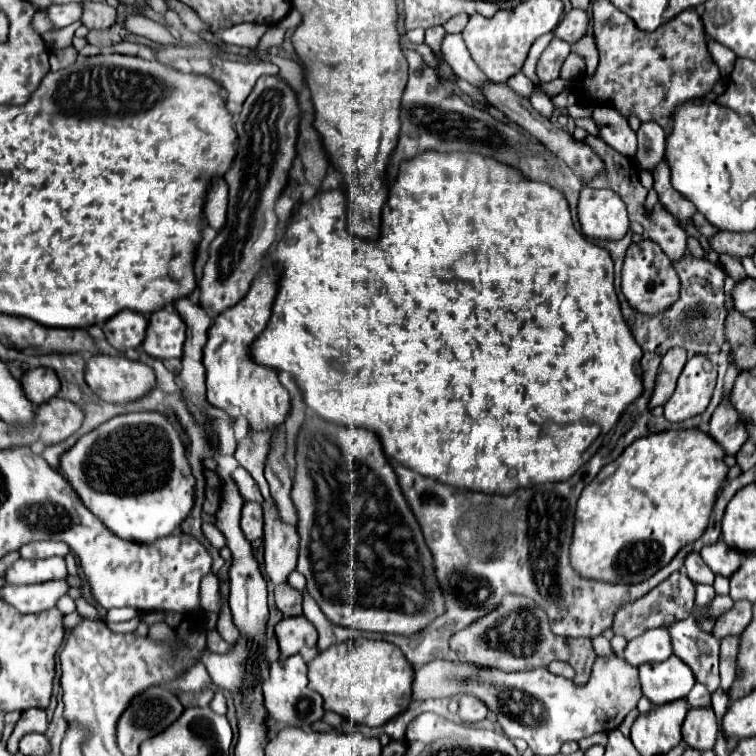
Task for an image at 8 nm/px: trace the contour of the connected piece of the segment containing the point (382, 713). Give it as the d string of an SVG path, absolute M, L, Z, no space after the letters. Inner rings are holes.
M357 638L341 642L309 662L309 686L323 696L325 708L365 726L383 726L409 708L413 676L415 670L403 652L383 640Z

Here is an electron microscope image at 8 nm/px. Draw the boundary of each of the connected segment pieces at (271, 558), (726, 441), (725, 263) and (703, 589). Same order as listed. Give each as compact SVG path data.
M271 506L271 510L265 512L265 536L263 536L263 540L265 540L265 572L275 586L281 586L287 582L287 576L297 566L299 534L295 528L285 528L285 524L281 524L281 520L277 520L277 512L273 512L273 506Z
M725 392L723 402L713 412L707 434L725 450L725 454L731 456L735 456L741 444L747 440L743 420L737 416L737 412L733 412L733 406L729 404L729 392Z
M721 254L721 256L719 256L719 264L723 266L723 270L725 270L727 276L731 276L731 278L735 278L735 280L745 278L745 270L743 270L743 264L741 264L739 258L733 258L733 256L729 256L729 254Z
M697 584L697 598L695 598L695 604L699 606L707 606L715 596L715 590L711 584Z

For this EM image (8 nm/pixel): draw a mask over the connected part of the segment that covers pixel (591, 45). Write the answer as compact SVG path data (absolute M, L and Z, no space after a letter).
M587 34L579 42L571 44L571 52L577 54L577 56L581 56L587 62L587 70L585 70L587 74L593 74L595 72L599 56L597 56L597 46L595 46L595 40L593 40L591 34Z

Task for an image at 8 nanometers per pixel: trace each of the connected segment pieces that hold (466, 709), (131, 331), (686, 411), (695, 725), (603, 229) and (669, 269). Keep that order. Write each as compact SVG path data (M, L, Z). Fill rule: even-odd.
M461 696L459 698L459 710L457 710L457 714L459 714L461 722L473 724L473 722L485 718L489 714L489 710L475 696Z
M121 310L105 324L103 332L107 336L107 342L117 352L125 352L127 348L139 348L143 344L147 324L149 322L143 314L133 310Z
M695 354L687 360L673 396L665 402L665 418L669 422L683 422L701 414L713 394L717 380L717 368L709 370L709 359L704 354Z
M711 706L689 708L683 722L683 742L695 750L711 750L717 742L719 724Z
M581 190L579 222L585 236L599 240L621 240L629 230L625 204L609 190Z
M643 238L639 244L631 244L625 256L623 264L623 282L621 282L621 292L625 294L629 306L641 314L659 314L671 308L679 300L679 290L681 290L681 280L679 274L673 268L673 262L669 256L657 248L649 238Z

